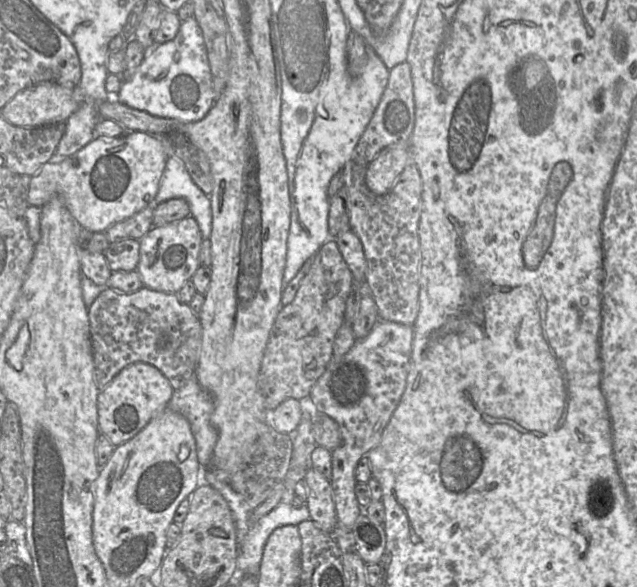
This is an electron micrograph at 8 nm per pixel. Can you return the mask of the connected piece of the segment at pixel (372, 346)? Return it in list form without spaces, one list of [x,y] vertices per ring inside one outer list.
[[[378,320],[370,333],[363,339],[356,340],[351,349],[342,357],[332,358],[324,373],[319,377],[310,391],[310,399],[317,411],[323,413],[339,426],[340,445],[332,450],[331,486],[336,509],[338,525],[351,529],[363,508],[359,505],[355,486],[355,470],[359,460],[367,456],[378,445],[382,432],[398,406],[406,386],[407,374],[413,343],[413,326]]]

